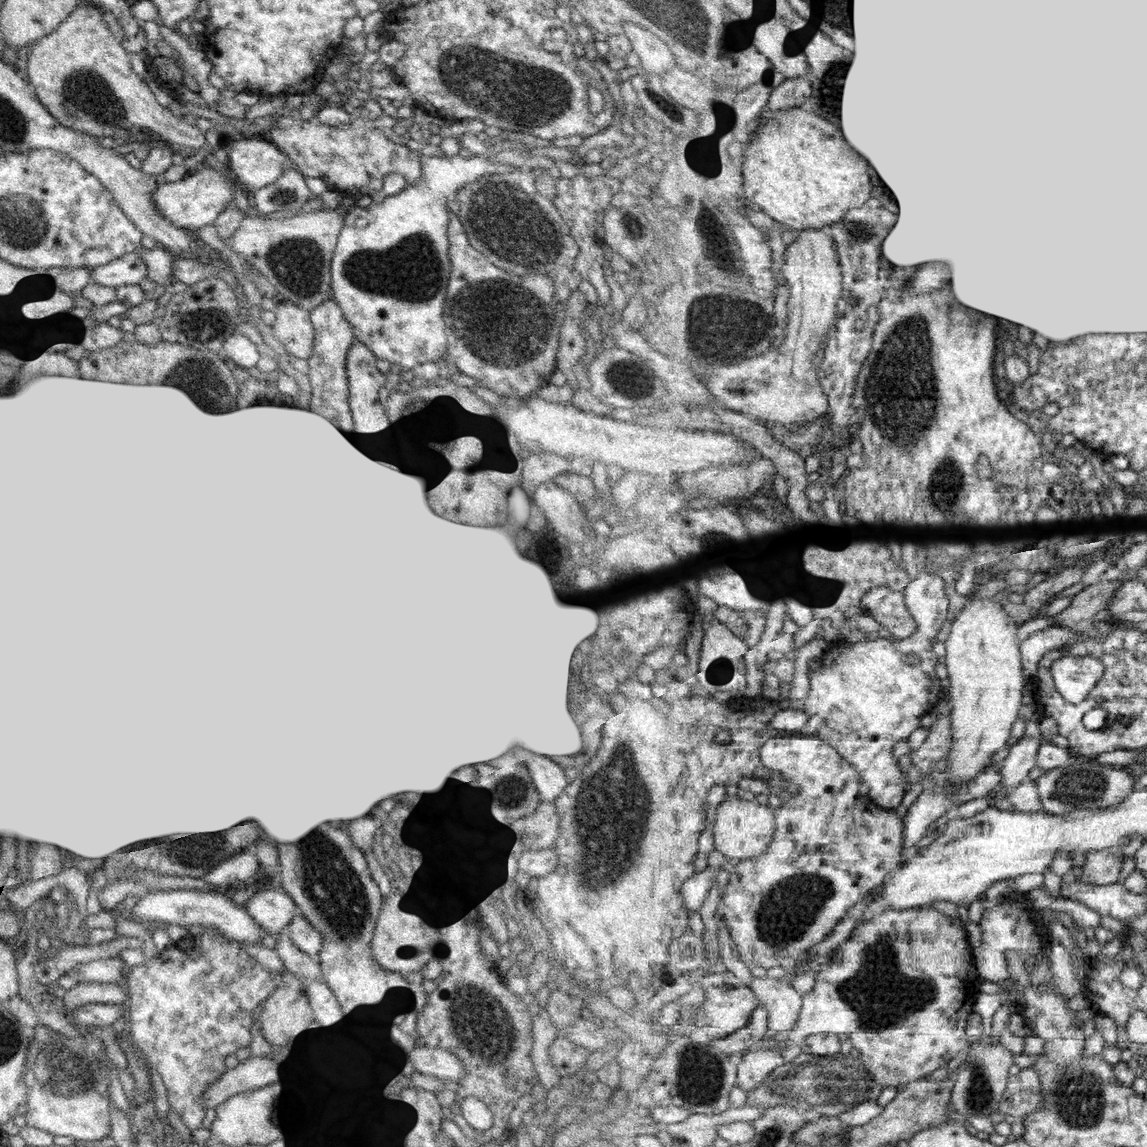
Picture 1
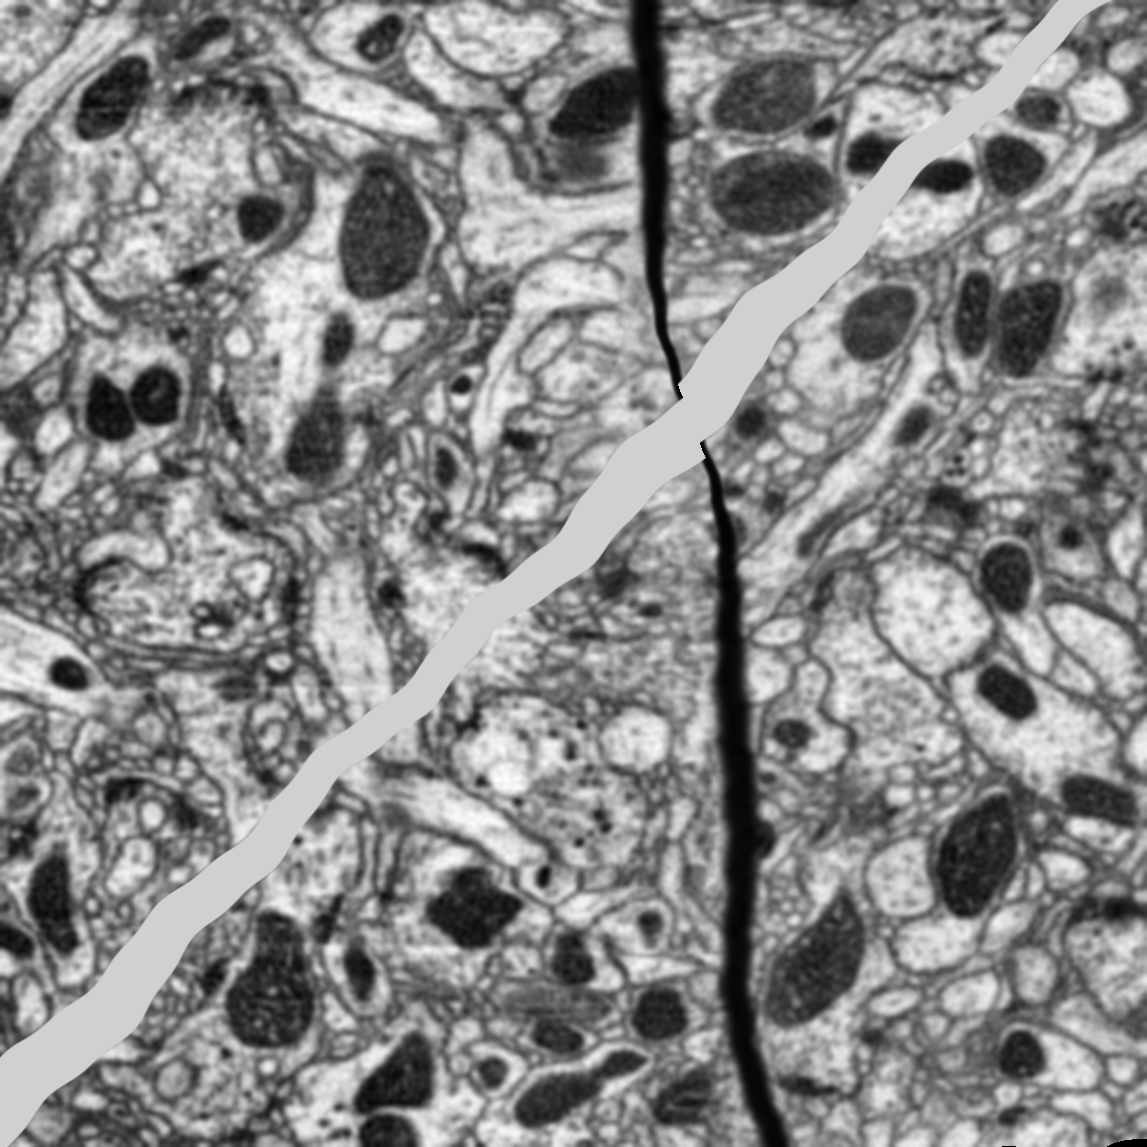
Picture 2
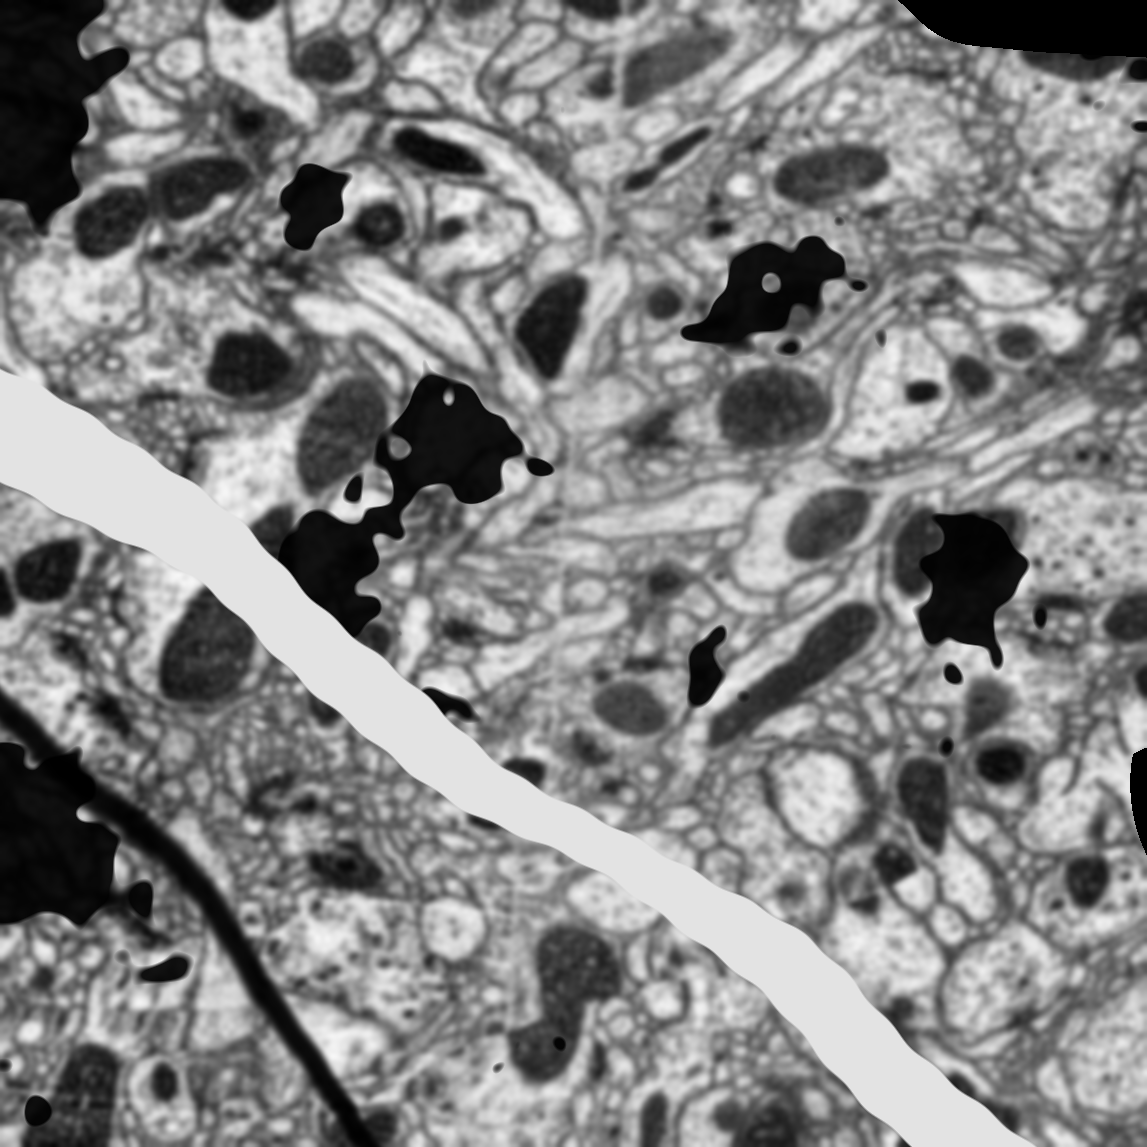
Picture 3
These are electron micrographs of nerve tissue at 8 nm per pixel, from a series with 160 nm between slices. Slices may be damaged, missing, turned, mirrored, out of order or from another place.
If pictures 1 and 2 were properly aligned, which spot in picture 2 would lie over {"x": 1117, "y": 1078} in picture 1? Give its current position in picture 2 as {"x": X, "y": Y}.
{"x": 220, "y": 987}

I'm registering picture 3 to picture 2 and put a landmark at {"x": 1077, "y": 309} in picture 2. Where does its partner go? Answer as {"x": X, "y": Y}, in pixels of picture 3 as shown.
{"x": 1023, "y": 540}

